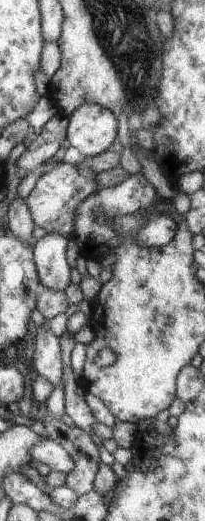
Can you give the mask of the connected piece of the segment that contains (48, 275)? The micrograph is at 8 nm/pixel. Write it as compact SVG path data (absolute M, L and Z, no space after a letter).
M47 233L35 243L34 262L44 288L64 292L71 284L70 266L66 260L66 246L70 238L59 233Z

